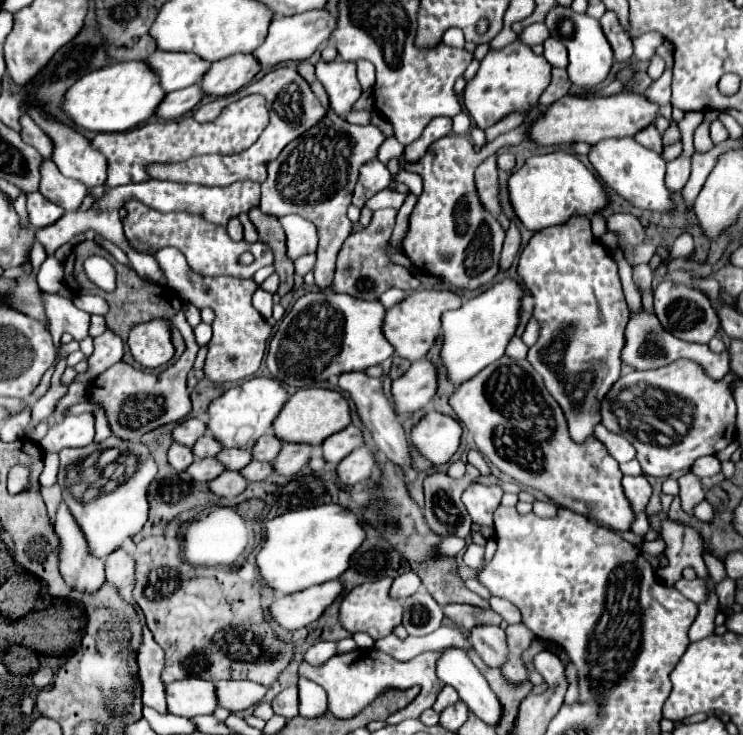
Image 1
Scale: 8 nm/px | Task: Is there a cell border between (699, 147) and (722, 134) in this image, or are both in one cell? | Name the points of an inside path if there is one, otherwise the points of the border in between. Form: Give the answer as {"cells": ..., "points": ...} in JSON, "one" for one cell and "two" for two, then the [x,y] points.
{"cells":"two","points":[[707,127],[709,130],[709,136],[711,137],[713,144],[715,144]]}

